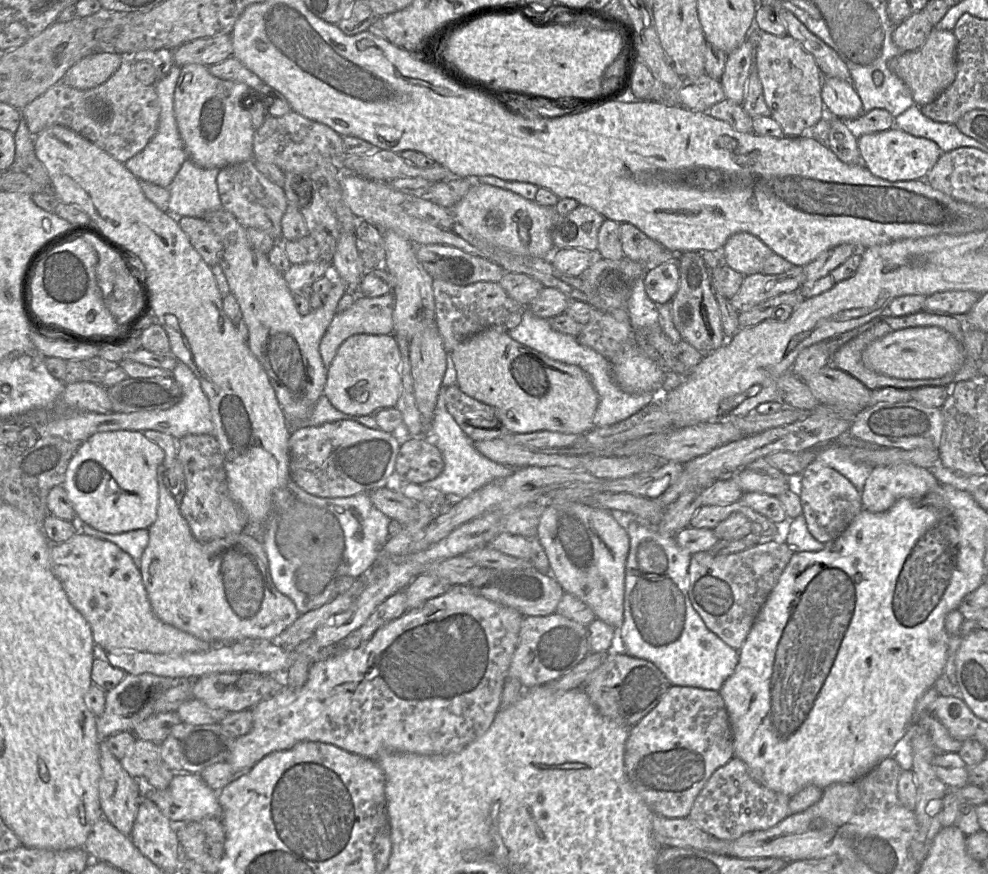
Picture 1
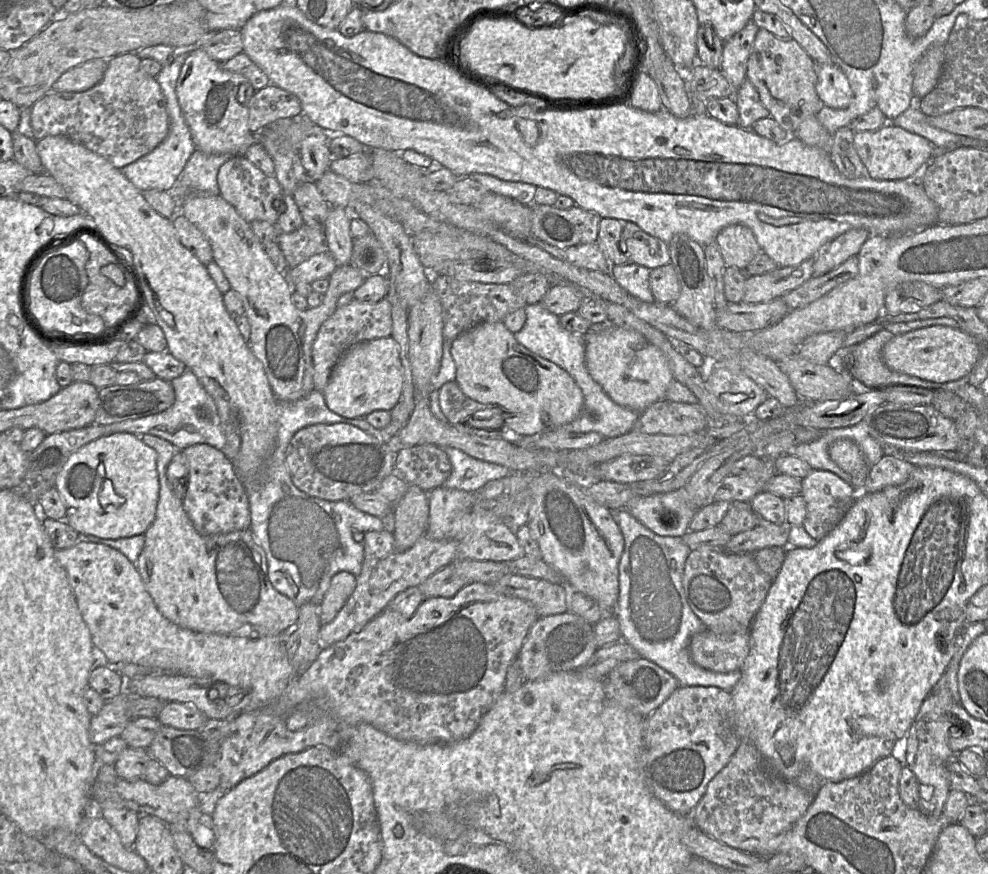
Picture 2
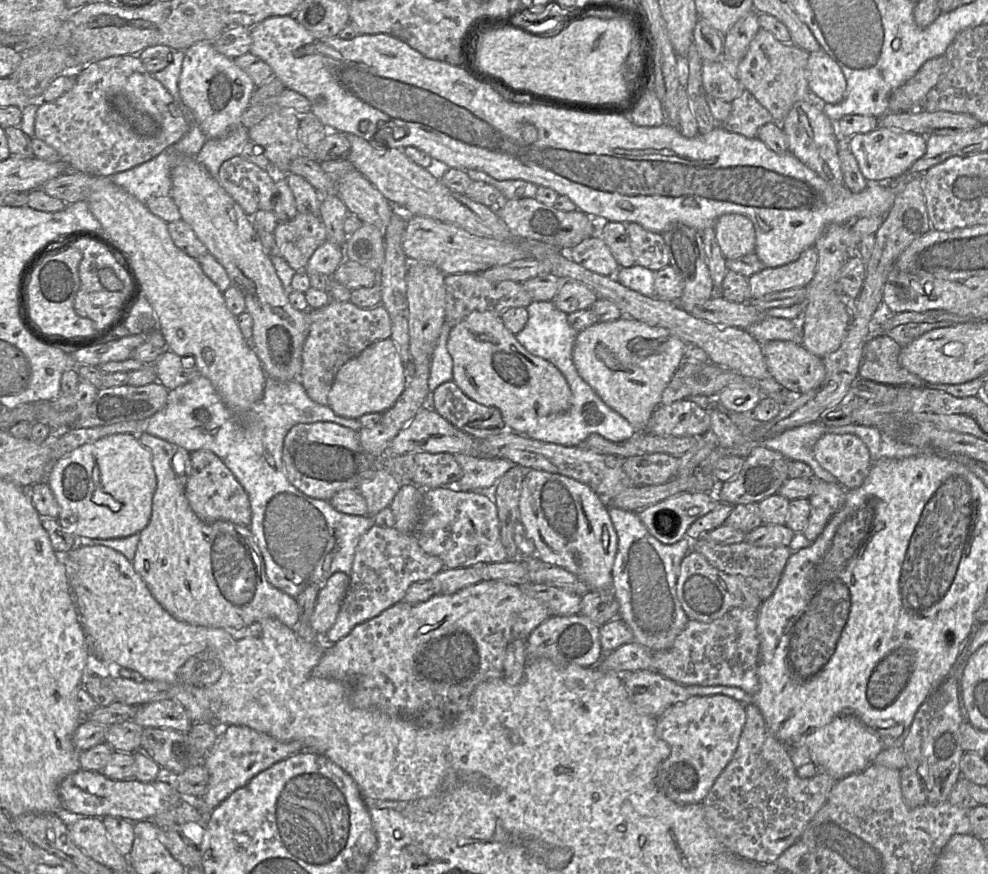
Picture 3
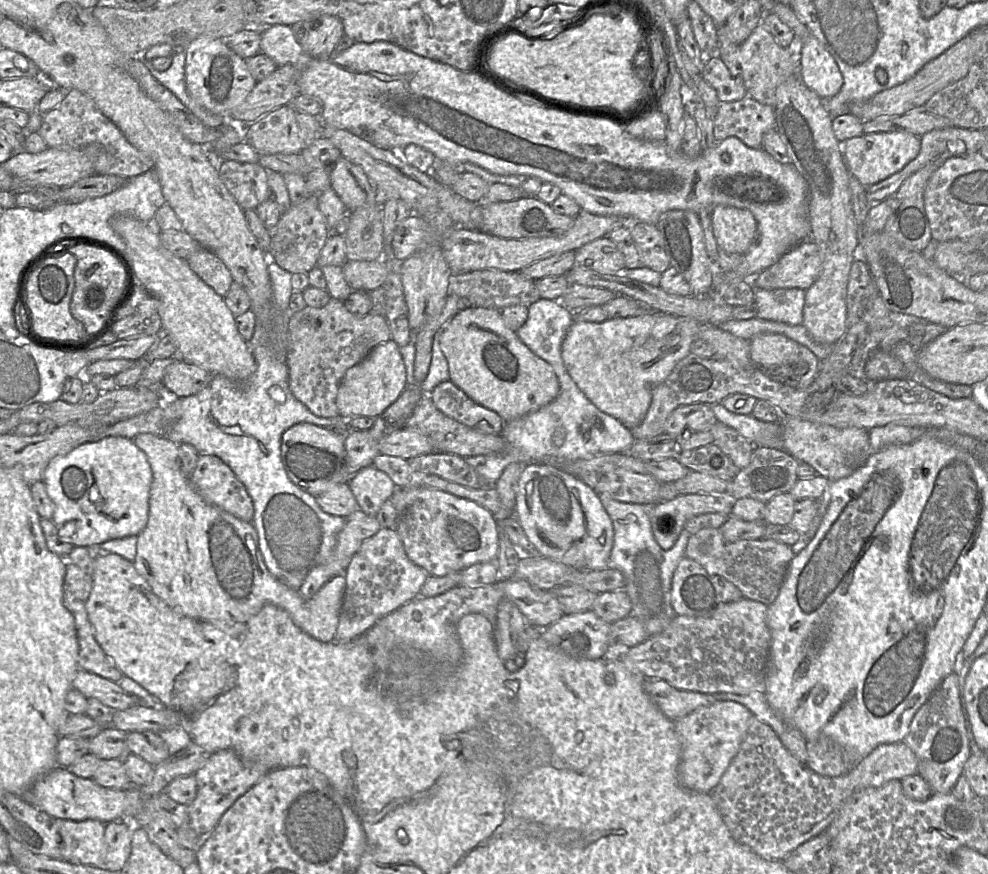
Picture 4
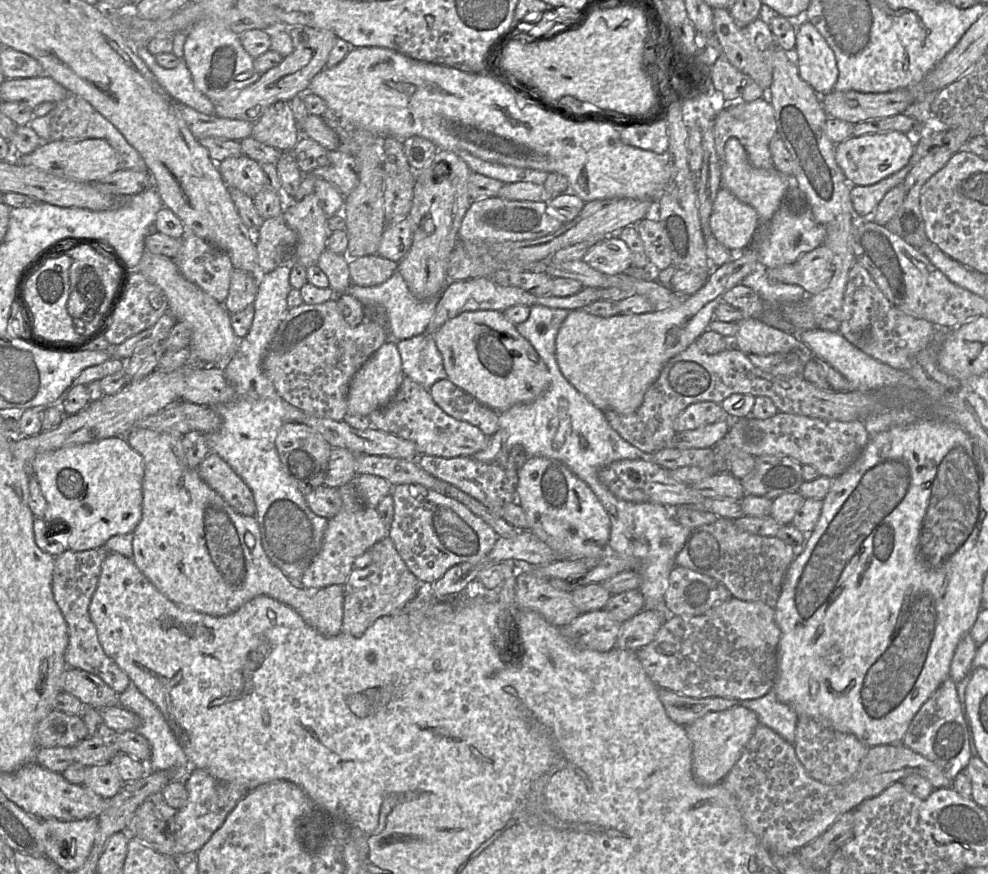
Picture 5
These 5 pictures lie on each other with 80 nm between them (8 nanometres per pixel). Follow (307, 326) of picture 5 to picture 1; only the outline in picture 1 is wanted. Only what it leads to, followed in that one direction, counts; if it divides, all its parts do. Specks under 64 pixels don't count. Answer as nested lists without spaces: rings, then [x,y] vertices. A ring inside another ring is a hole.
[[[392,293],[380,297],[356,296],[353,304],[343,312],[337,312],[319,344],[319,353],[326,368],[334,360],[339,347],[353,335],[390,335],[393,334],[393,311],[395,298]]]

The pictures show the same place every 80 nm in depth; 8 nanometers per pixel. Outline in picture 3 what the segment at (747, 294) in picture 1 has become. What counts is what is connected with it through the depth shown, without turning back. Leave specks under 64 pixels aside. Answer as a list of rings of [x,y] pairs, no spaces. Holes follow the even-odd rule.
[[[814,247],[804,250],[797,260],[776,268],[764,268],[748,277],[750,299],[767,294],[806,287],[814,277],[818,254]]]

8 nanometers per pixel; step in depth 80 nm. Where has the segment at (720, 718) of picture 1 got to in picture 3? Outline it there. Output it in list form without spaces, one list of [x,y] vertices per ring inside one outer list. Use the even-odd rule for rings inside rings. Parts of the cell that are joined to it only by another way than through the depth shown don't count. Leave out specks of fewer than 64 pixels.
[[[692,696],[669,707],[656,718],[656,733],[670,749],[669,756],[658,767],[655,782],[672,801],[681,805],[699,804],[708,795],[716,779],[732,759],[746,722],[746,706],[725,696]]]

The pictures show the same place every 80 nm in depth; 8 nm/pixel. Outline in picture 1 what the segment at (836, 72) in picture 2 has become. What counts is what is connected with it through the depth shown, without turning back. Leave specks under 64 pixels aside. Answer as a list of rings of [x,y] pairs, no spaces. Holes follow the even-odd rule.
[[[824,77],[821,97],[825,109],[844,121],[851,121],[862,114],[862,101],[849,80]]]

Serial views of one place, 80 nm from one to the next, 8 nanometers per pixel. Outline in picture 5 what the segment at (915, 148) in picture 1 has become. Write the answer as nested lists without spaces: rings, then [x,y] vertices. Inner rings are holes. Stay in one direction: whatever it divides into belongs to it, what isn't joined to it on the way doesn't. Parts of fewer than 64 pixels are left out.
[[[898,131],[850,137],[835,145],[835,160],[851,186],[870,186],[897,173],[910,161],[915,140]]]

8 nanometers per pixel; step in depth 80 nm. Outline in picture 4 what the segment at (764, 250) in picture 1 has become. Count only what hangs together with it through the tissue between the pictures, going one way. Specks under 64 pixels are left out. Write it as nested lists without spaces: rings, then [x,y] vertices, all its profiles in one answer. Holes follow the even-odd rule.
[[[717,205],[712,210],[712,227],[720,250],[743,255],[755,238],[757,221],[747,209]]]

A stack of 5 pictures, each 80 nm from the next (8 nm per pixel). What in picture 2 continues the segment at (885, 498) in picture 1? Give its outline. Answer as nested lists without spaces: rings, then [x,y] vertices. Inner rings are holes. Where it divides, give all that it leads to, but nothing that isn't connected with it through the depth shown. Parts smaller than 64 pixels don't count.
[[[884,455],[875,465],[870,467],[866,482],[859,494],[869,494],[883,490],[889,486],[904,483],[915,466],[893,455]]]

